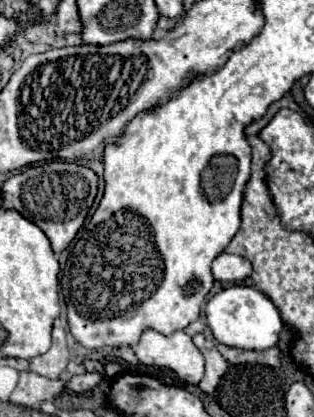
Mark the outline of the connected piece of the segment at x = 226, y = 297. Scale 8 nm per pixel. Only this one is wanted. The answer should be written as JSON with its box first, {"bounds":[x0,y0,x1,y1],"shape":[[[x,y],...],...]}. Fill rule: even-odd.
{"bounds":[207,286,283,350],"shape":[[[229,286],[215,294],[207,306],[207,324],[217,342],[241,350],[269,350],[279,344],[283,320],[269,296],[251,286]],[[247,314],[247,316],[245,316]]]}

